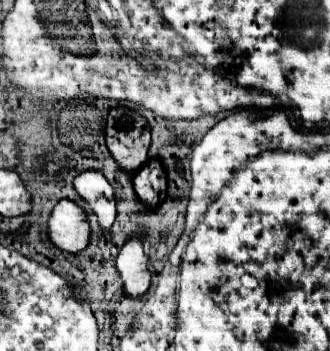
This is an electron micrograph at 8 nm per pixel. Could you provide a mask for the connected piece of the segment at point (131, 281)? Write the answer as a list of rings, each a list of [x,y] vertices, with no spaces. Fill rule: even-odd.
[[[140,238],[128,240],[116,258],[116,270],[122,278],[126,294],[132,298],[144,296],[150,286],[150,272],[146,268],[146,260],[148,258],[142,250]]]

